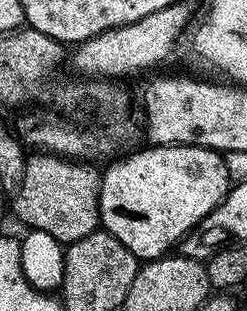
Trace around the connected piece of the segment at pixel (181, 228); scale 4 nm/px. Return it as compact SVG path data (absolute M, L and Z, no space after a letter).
M149 146L138 154L118 157L104 167L98 192L100 225L121 242L134 259L162 257L178 245L191 230L197 229L207 215L225 199L231 185L229 170L220 153L205 146Z

